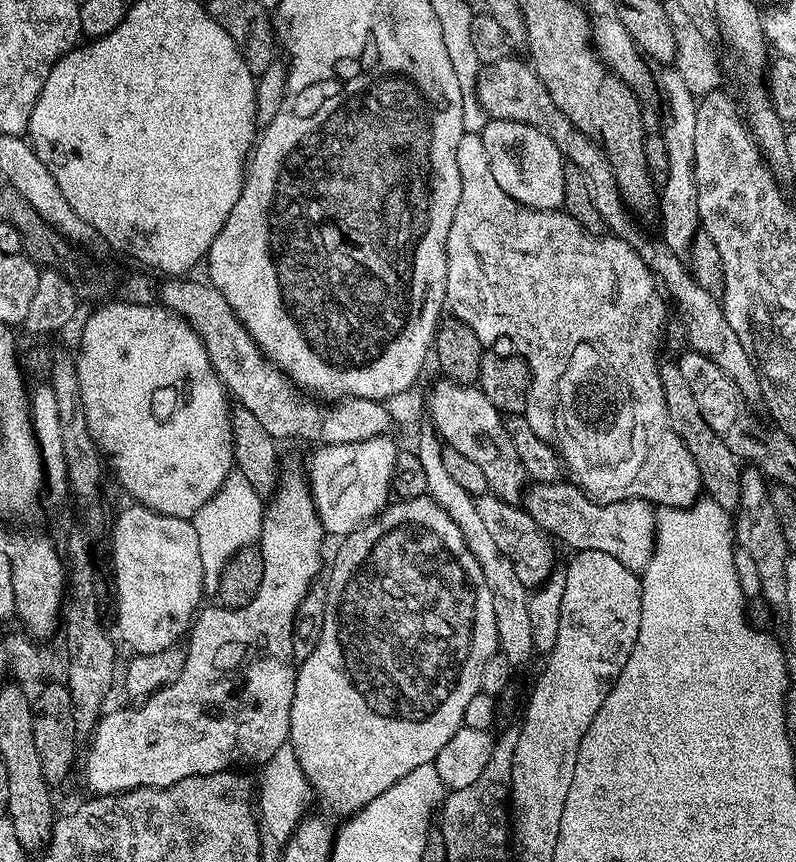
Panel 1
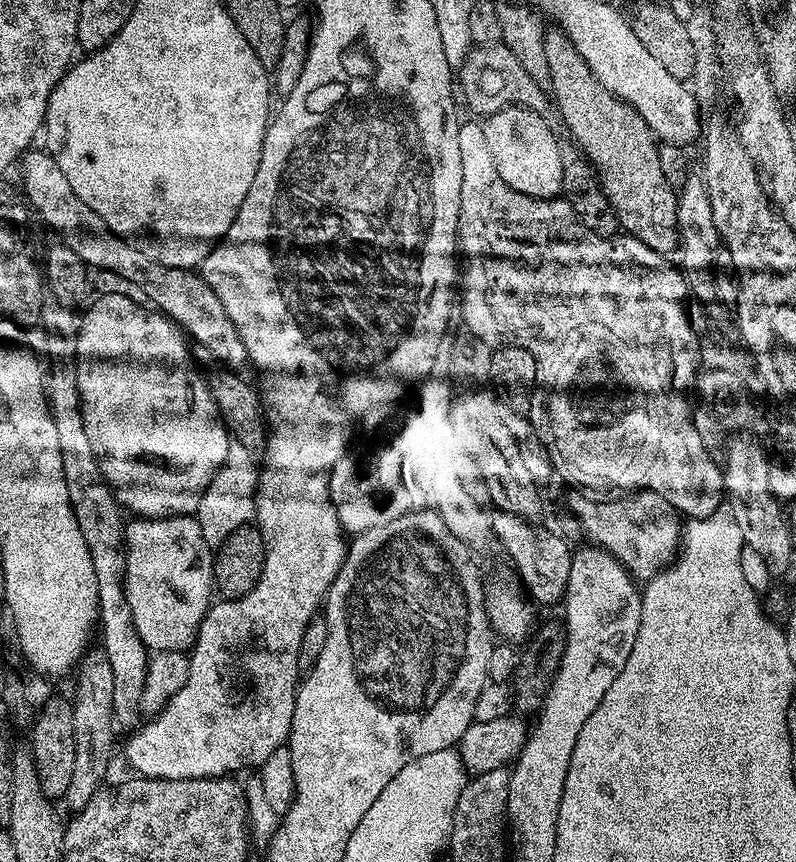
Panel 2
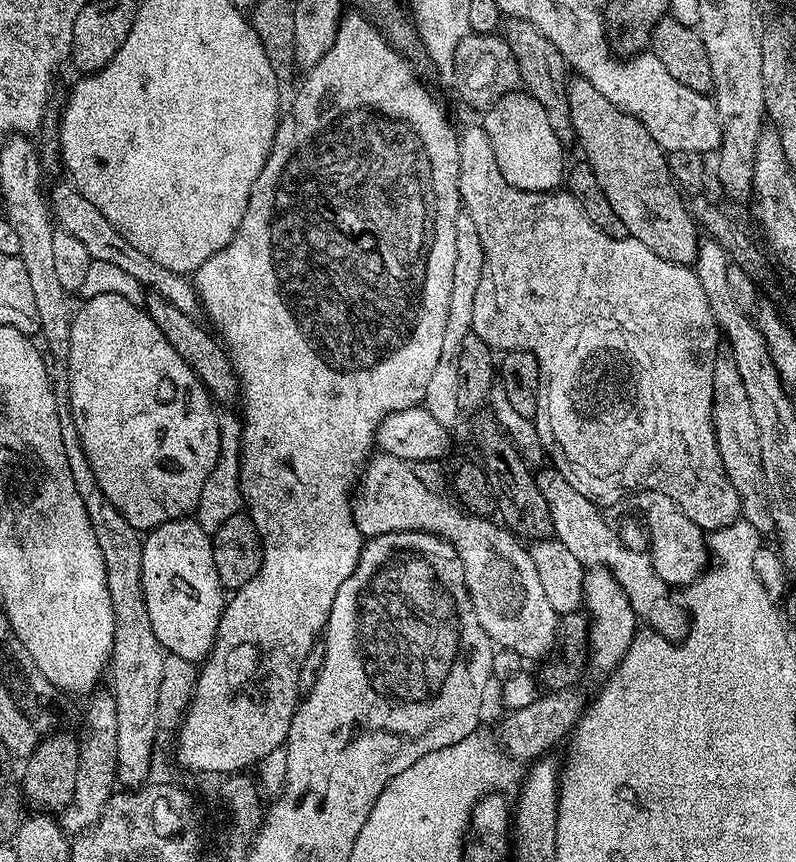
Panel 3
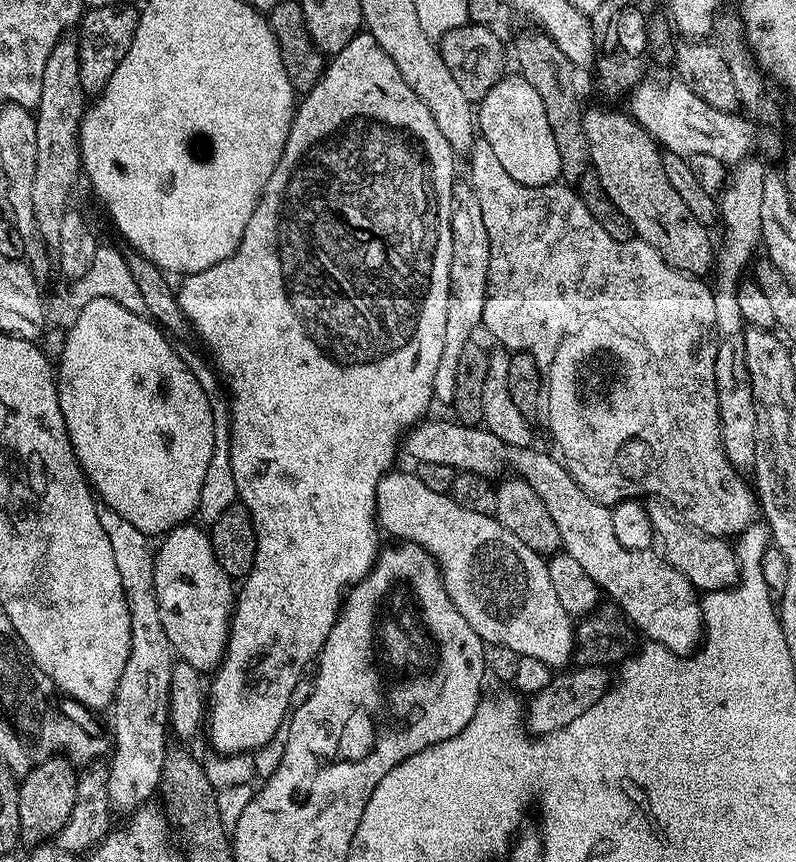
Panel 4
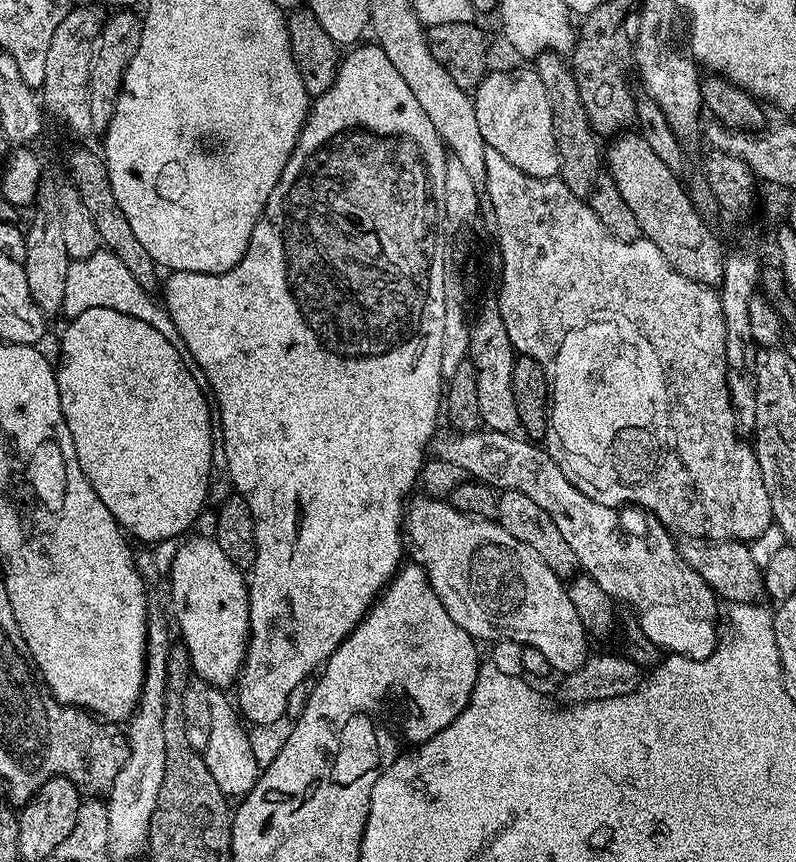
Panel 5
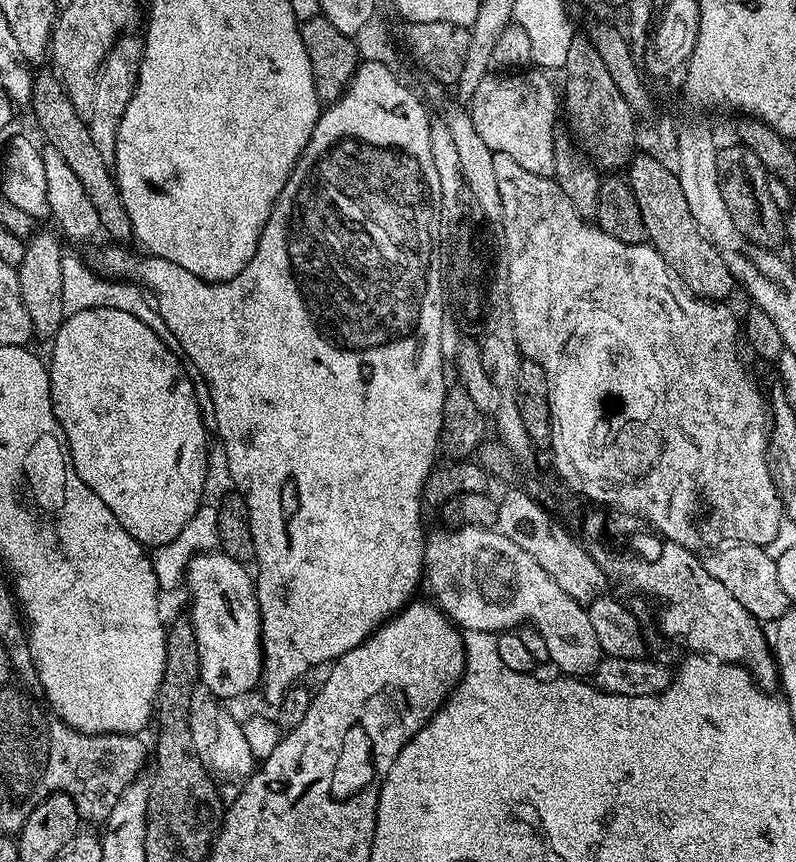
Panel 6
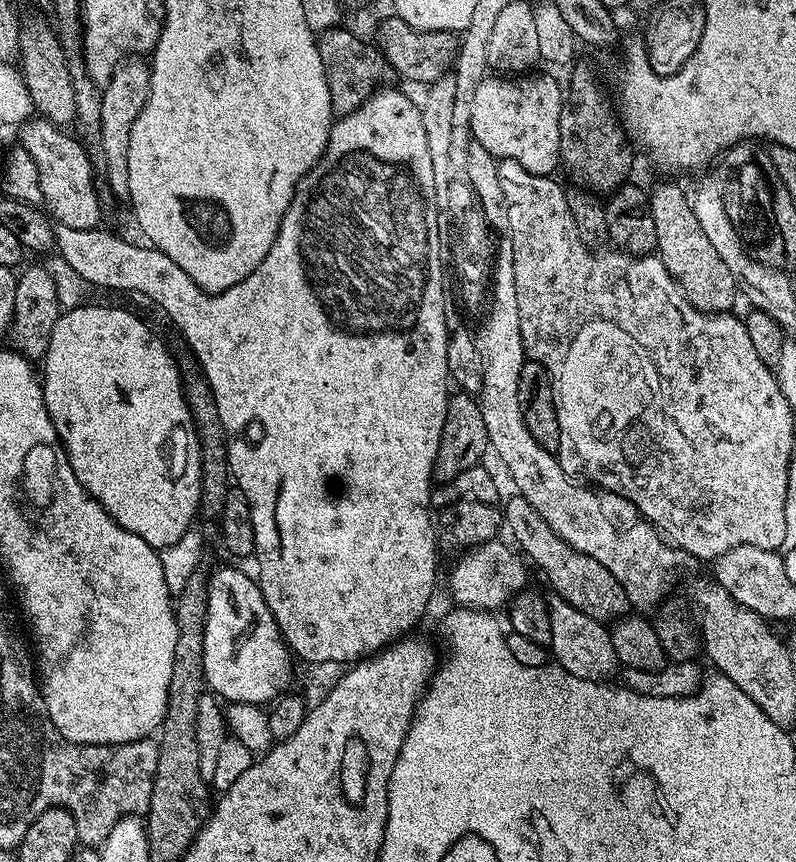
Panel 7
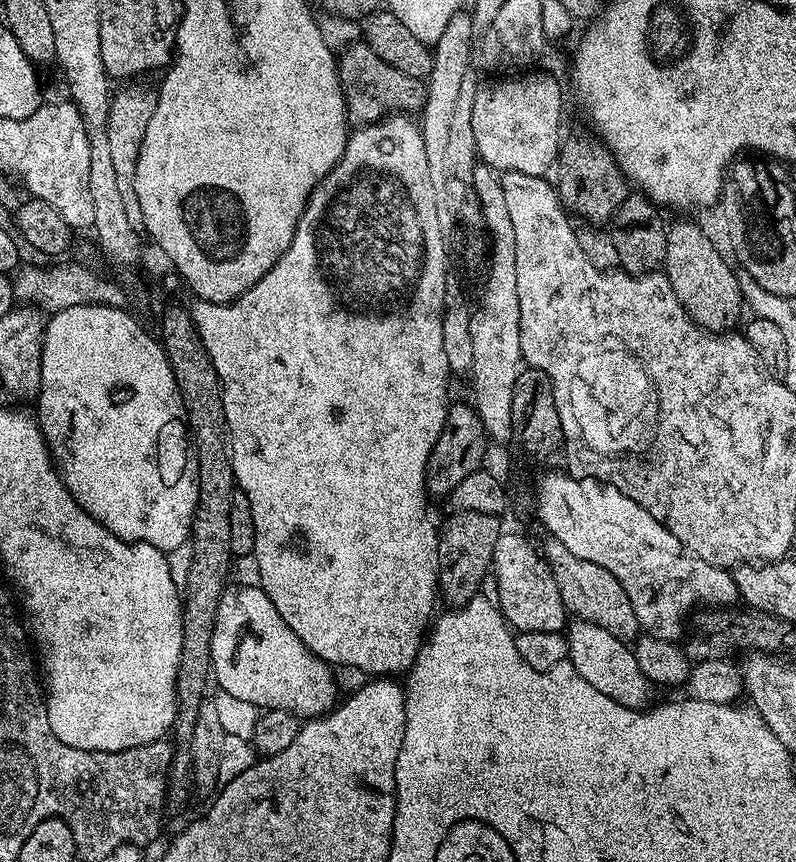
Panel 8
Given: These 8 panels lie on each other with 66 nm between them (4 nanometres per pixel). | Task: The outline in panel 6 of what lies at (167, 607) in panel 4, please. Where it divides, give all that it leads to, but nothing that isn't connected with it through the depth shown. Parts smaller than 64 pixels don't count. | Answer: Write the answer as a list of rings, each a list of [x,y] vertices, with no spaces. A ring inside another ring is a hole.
[[[202,552],[189,562],[186,591],[192,595],[192,629],[198,638],[200,679],[221,701],[244,696],[259,685],[264,670],[260,611],[254,576],[225,552]]]

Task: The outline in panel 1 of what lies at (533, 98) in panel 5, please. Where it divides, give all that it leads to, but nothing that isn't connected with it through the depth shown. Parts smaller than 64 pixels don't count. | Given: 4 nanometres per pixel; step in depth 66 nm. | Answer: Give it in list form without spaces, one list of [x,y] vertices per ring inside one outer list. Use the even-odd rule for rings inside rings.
[[[493,120],[485,123],[480,133],[486,146],[486,158],[490,162],[490,174],[518,202],[538,210],[557,210],[564,206],[564,165],[558,146],[534,126],[517,120]]]

